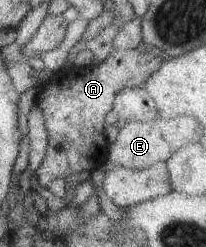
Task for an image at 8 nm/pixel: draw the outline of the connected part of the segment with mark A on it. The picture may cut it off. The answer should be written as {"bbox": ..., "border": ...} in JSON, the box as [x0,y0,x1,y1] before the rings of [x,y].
{"bbox":[35,49,163,190],"border":[[[112,49],[103,62],[77,70],[70,68],[55,72],[39,87],[36,105],[42,110],[49,144],[35,175],[45,190],[54,179],[81,171],[91,173],[106,164],[110,145],[104,132],[104,117],[113,111],[116,94],[126,88],[144,88],[149,76],[163,63],[162,58],[148,51]]]}

